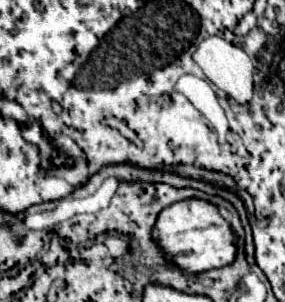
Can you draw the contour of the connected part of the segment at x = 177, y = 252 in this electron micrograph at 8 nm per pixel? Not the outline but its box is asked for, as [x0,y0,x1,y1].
[158,199,236,273]

